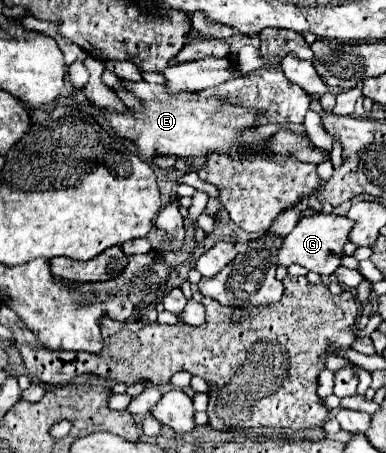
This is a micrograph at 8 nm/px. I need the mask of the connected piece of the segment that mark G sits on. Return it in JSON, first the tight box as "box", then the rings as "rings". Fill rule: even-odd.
{"box":[278,214,354,276],"rings":[[[316,214],[312,218],[302,218],[298,226],[284,236],[284,244],[278,252],[278,264],[280,266],[292,266],[300,264],[310,272],[316,272],[320,276],[332,276],[336,268],[340,266],[340,252],[344,244],[348,242],[348,236],[354,228],[354,220],[346,216],[336,216],[336,214]]]}

